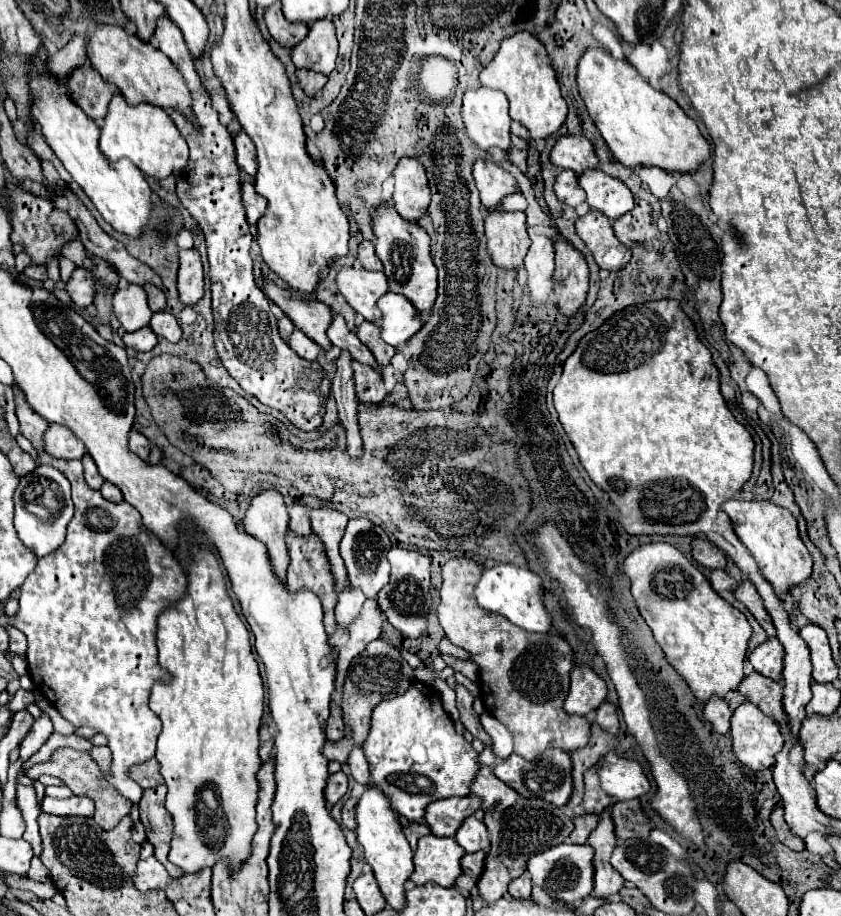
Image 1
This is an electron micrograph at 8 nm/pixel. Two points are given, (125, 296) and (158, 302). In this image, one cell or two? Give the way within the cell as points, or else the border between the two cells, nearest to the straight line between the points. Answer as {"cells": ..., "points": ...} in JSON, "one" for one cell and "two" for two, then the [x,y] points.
{"cells":"two","points":[[143,286],[144,291],[146,291],[147,293],[148,305],[150,306],[150,309],[153,311],[153,313]]}

